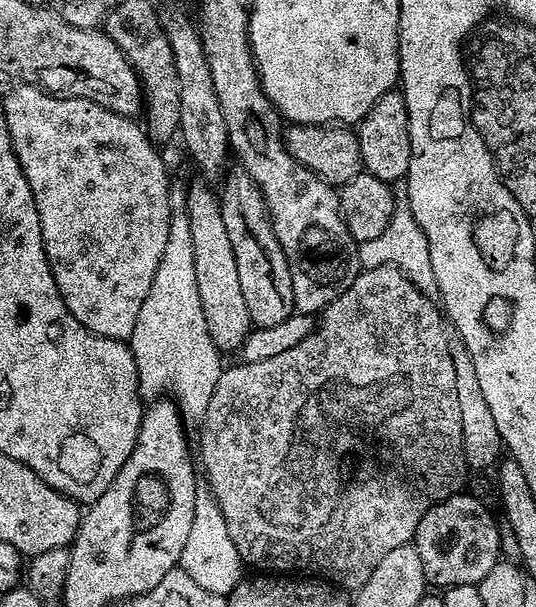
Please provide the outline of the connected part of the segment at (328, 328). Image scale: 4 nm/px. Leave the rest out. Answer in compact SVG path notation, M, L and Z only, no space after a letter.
M383 264L361 270L345 292L319 313L314 331L302 338L298 346L262 362L240 362L237 368L225 367L221 371L218 386L214 386L214 394L210 398L210 406L206 406L206 414L198 424L198 464L203 479L204 476L208 479L207 491L216 499L218 510L222 510L222 518L226 518L226 530L230 530L230 538L234 538L240 559L249 569L263 570L268 574L311 574L338 588L360 589L390 550L413 543L418 522L422 522L422 514L426 514L430 506L442 502L447 496L457 495L463 489L460 487L464 484L464 475L469 475L470 469L462 446L462 417L454 383L454 358L448 345L450 332L447 331L445 317L433 297L420 293L418 286L414 286L414 282L410 282L410 278L406 278L406 274L397 268Z

